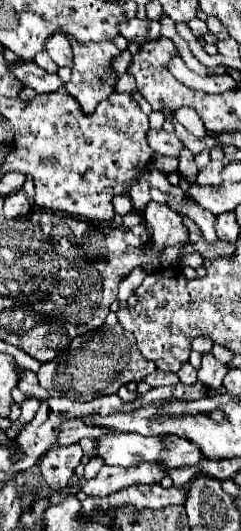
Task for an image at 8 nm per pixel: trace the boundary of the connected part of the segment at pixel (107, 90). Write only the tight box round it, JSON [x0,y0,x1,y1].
[64,38,120,114]

